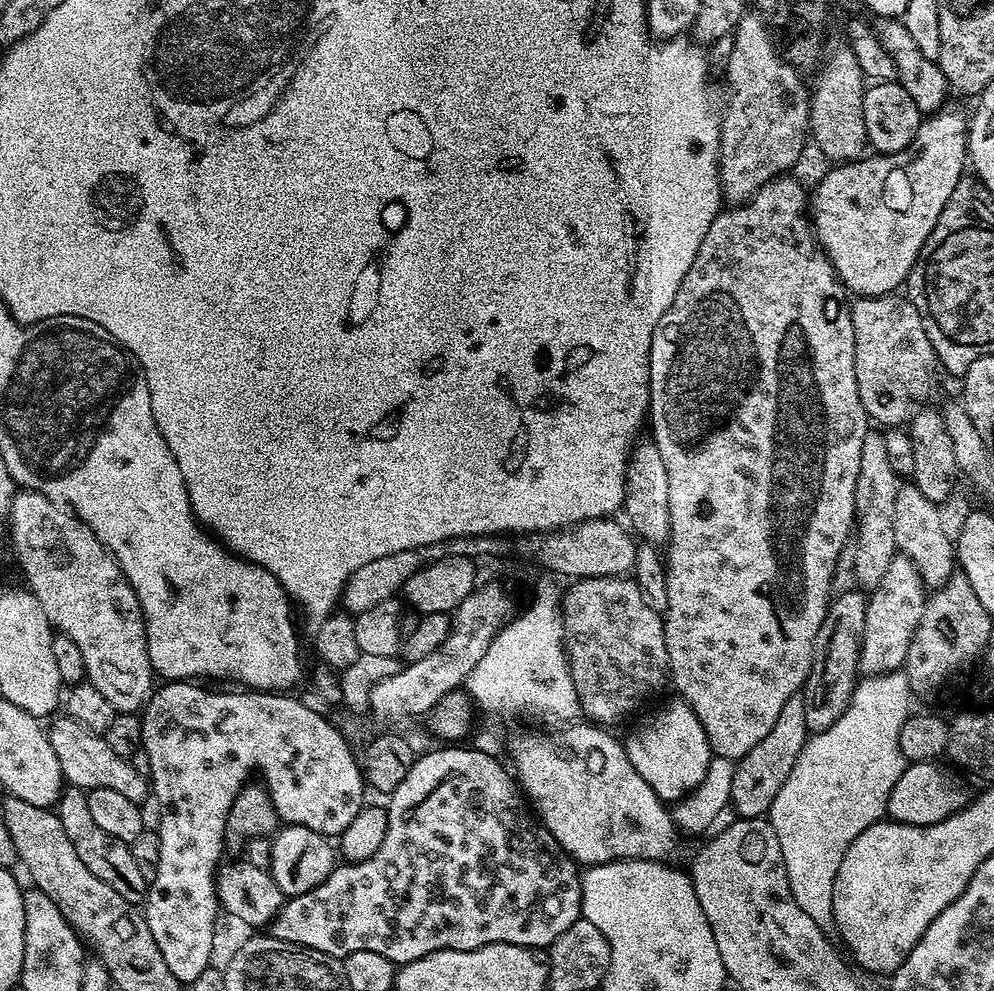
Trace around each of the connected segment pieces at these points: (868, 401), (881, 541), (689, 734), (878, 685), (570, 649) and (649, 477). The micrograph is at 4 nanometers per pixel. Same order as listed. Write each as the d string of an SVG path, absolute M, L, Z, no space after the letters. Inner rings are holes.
M889 294L864 298L859 303L860 312L852 312L852 321L856 343L854 370L862 406L875 423L877 420L883 426L907 425L932 392L938 373L936 352L911 300Z
M869 430L862 442L862 462L856 479L856 518L854 521L855 583L871 590L882 582L890 562L898 555L894 542L894 502L901 485L886 456L886 442L880 432ZM861 584L861 585L860 585Z
M673 698L669 704L654 709L645 720L638 721L629 730L628 737L623 737L622 743L634 770L642 774L642 778L646 780L646 786L650 786L650 790L654 790L654 794L658 794L658 798L665 802L677 802L691 794L702 782L707 766L714 757L706 734L702 730L702 722L698 722L694 710L690 710L690 706L679 698Z
M903 670L864 676L852 691L852 700L842 718L838 718L834 726L809 735L802 746L802 754L798 754L798 762L794 762L794 770L790 770L790 778L782 782L782 790L774 794L774 802L767 810L766 819L774 826L774 834L778 834L778 846L782 846L782 858L794 902L798 902L798 906L814 918L819 928L828 930L836 924L834 882L846 850L854 838L862 834L862 830L885 819L891 791L906 767L898 746L898 734L902 730L902 722L906 722L910 714L908 696L910 689Z
M585 576L577 579L562 596L562 615L564 618L564 651L568 653L568 665L572 671L572 681L574 682L574 690L580 699L581 713L589 721L595 722L600 726L612 726L608 724L616 724L619 720L627 718L631 712L636 712L660 687L663 686L664 680L669 679L670 669L668 666L668 651L666 650L666 638L664 637L664 621L661 613L651 609L646 604L639 587L636 585L635 579L628 576Z
M641 439L630 453L628 473L624 479L622 512L628 515L627 523L631 531L643 543L664 546L670 538L670 478L666 474L666 462L662 462L662 454L655 439L647 439Z

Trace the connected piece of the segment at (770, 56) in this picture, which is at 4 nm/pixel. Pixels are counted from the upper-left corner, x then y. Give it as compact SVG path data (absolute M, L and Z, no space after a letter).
M746 14L740 19L740 25L731 41L733 44L732 53L728 56L728 84L732 87L732 93L728 96L728 105L723 105L720 117L720 190L723 199L732 206L749 200L763 184L768 184L777 176L791 173L804 143L809 143L810 140L809 85L804 85L795 66L776 49L771 34L773 35L769 25L759 15Z

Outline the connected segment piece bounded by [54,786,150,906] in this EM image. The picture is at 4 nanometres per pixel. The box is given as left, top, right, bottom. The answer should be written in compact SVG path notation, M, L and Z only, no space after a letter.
M65 787L54 805L54 811L62 822L62 830L66 830L66 838L70 838L70 843L74 845L78 858L82 858L86 870L90 870L94 878L102 878L102 882L106 882L106 886L113 888L117 894L122 894L126 902L143 905L150 882L142 878L142 870L138 870L138 865L134 862L131 847L118 838L113 838L111 834L106 834L106 830L102 830L94 823L94 818L90 818L88 792L82 788Z

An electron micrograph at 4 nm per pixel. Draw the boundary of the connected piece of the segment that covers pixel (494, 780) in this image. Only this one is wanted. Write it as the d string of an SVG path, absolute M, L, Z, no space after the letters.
M464 746L440 747L444 748L433 747L417 755L415 762L410 766L410 774L406 774L406 778L402 778L402 782L398 782L398 786L390 793L389 800L392 801L387 801L386 804L388 810L386 838L382 838L382 846L378 846L375 854L357 864L337 863L326 878L326 882L322 882L316 888L311 888L306 894L298 894L285 899L284 905L280 907L280 913L274 917L270 925L271 936L282 942L313 948L337 958L358 954L358 950L374 950L374 954L382 954L382 958L390 958L393 964L403 966L442 950L474 950L487 944L517 944L523 948L533 950L542 948L544 950L581 918L581 869L530 811L513 773L507 767L504 769L495 760L492 752L482 752L475 746L469 746L469 748L460 748Z

